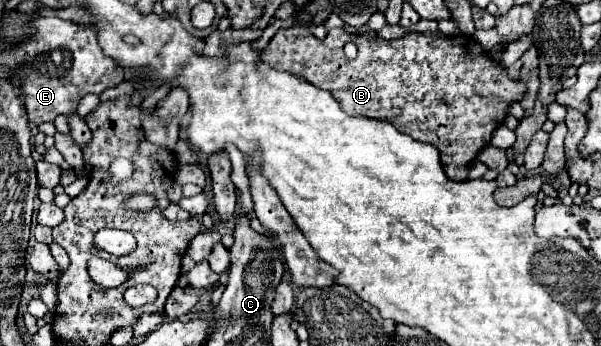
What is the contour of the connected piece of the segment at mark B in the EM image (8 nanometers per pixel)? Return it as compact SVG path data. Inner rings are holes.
M289 26L271 38L267 48L261 52L261 60L275 70L285 70L293 76L301 76L317 88L329 90L349 116L377 118L393 124L399 132L405 132L419 142L433 144L441 154L441 164L447 178L455 182L467 180L471 162L489 144L493 130L505 120L509 106L513 102L521 102L523 92L527 90L523 88L523 82L511 80L501 62L493 60L473 36L445 36L439 30L435 34L413 32L397 40L383 40L347 34L343 28L333 28L325 40L317 40L309 28ZM347 42L353 42L359 48L357 58L353 60L349 60L343 52Z

